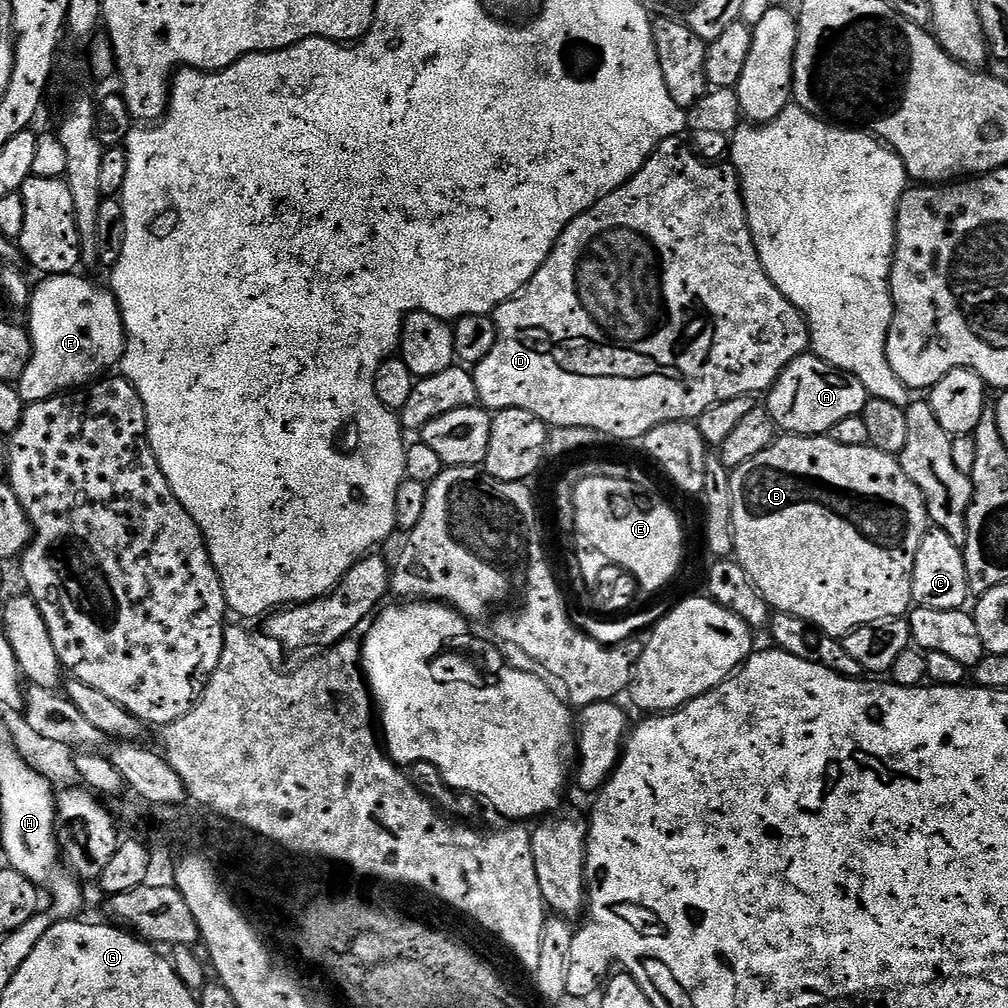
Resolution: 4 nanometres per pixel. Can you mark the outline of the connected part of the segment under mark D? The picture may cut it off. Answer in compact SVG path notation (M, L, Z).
M671 136L668 140L663 140L657 146L656 151L652 153L652 157L640 167L639 172L632 179L628 180L618 190L614 190L606 198L602 198L590 211L584 212L578 218L574 218L574 222L570 222L570 226L566 226L566 230L560 235L558 242L552 248L552 253L548 255L546 262L542 262L542 266L536 271L534 278L526 285L523 292L513 296L505 304L496 307L494 319L496 329L498 329L498 338L494 342L494 350L490 350L490 354L486 354L486 358L482 358L482 362L475 365L474 368L476 385L478 386L478 401L489 412L495 414L511 408L514 410L530 410L530 414L542 418L542 422L552 428L586 426L611 436L613 441L616 442L620 442L620 440L639 441L647 432L654 430L654 426L659 424L674 422L675 420L691 420L694 422L702 413L710 410L710 406L714 406L718 402L726 402L730 398L742 398L743 396L756 396L757 394L767 393L768 389L774 386L777 378L786 370L786 366L790 366L790 362L794 362L799 356L803 356L809 351L808 323L804 320L804 315L784 297L782 290L778 290L778 286L774 286L774 282L770 282L770 278L758 258L758 250L754 246L754 238L750 234L750 226L744 209L744 193L741 181L736 181L736 176L730 169L718 168L722 166L713 166L711 163L705 162L687 143L684 145L682 141L683 139L680 136Z

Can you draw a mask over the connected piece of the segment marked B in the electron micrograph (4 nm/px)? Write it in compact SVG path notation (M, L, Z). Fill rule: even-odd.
M784 434L766 450L762 450L762 454L750 458L750 462L742 462L742 466L731 469L730 490L732 491L734 558L742 566L742 570L746 570L750 582L754 582L754 586L760 591L769 608L785 612L794 618L802 618L827 636L843 638L854 629L867 624L903 617L913 607L914 558L918 554L918 546L922 538L928 533L930 521L918 486L910 482L897 457L887 456L871 446L842 446L834 442L828 434L822 436Z

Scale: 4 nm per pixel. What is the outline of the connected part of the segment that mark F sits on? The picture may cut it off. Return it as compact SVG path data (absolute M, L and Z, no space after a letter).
M80 274L48 276L41 280L44 281L37 288L35 285L31 289L26 309L26 327L28 335L32 338L32 357L18 381L20 397L25 405L37 404L49 400L51 396L83 389L99 381L105 374L111 373L108 371L115 369L124 359L124 319L120 313L120 305L107 287L99 288L98 285L83 280Z

